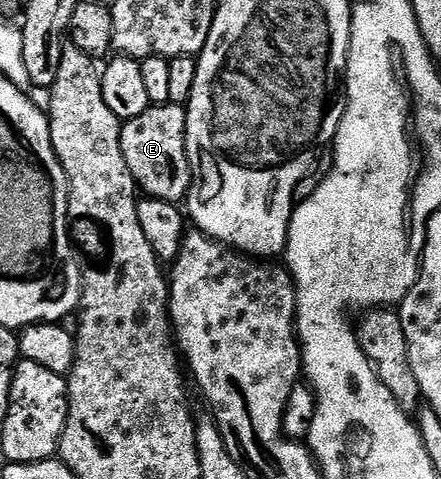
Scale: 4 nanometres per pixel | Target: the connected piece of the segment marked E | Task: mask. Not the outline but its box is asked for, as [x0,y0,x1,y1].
[121,103,191,204]

